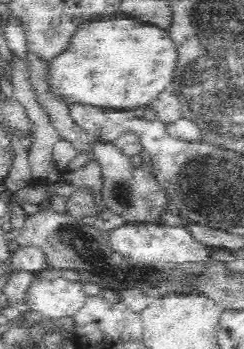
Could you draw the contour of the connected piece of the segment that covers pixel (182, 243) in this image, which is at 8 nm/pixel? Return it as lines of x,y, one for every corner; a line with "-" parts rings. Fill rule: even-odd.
124,225
115,228
107,237
111,249
133,263
201,262
206,261
208,255
208,247
198,242
187,227

